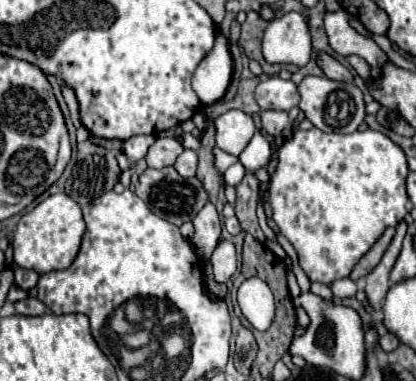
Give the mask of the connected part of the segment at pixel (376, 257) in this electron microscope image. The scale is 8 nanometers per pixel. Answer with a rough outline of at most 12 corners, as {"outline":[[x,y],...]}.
{"outline":[[385,229],[377,243],[357,261],[353,281],[365,275],[381,261],[395,229]]}

